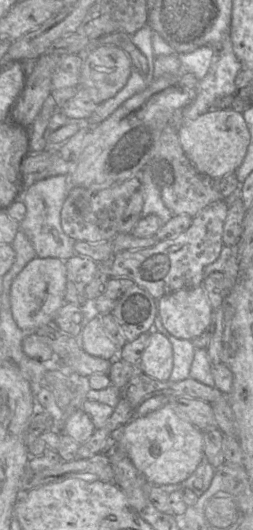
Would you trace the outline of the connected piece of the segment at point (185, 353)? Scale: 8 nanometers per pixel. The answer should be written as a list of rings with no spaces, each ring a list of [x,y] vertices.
[[[158,310],[154,320],[154,327],[157,332],[160,332],[169,339],[173,347],[173,369],[169,380],[178,382],[190,378],[189,373],[196,351],[192,342],[190,340],[176,338],[169,333],[162,324]]]

